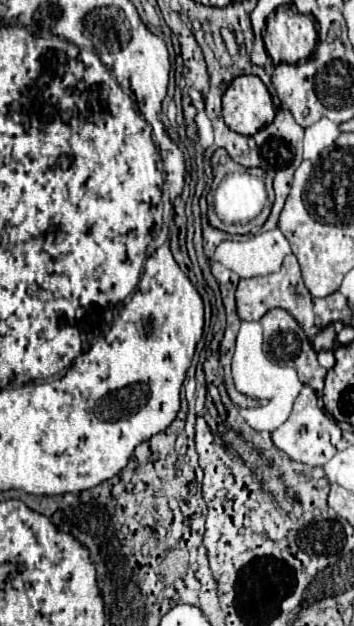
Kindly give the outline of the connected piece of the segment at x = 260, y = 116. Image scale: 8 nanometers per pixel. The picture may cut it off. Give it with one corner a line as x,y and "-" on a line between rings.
242,75
226,89
222,97
222,115
232,131
256,135
276,113
266,85
254,75

